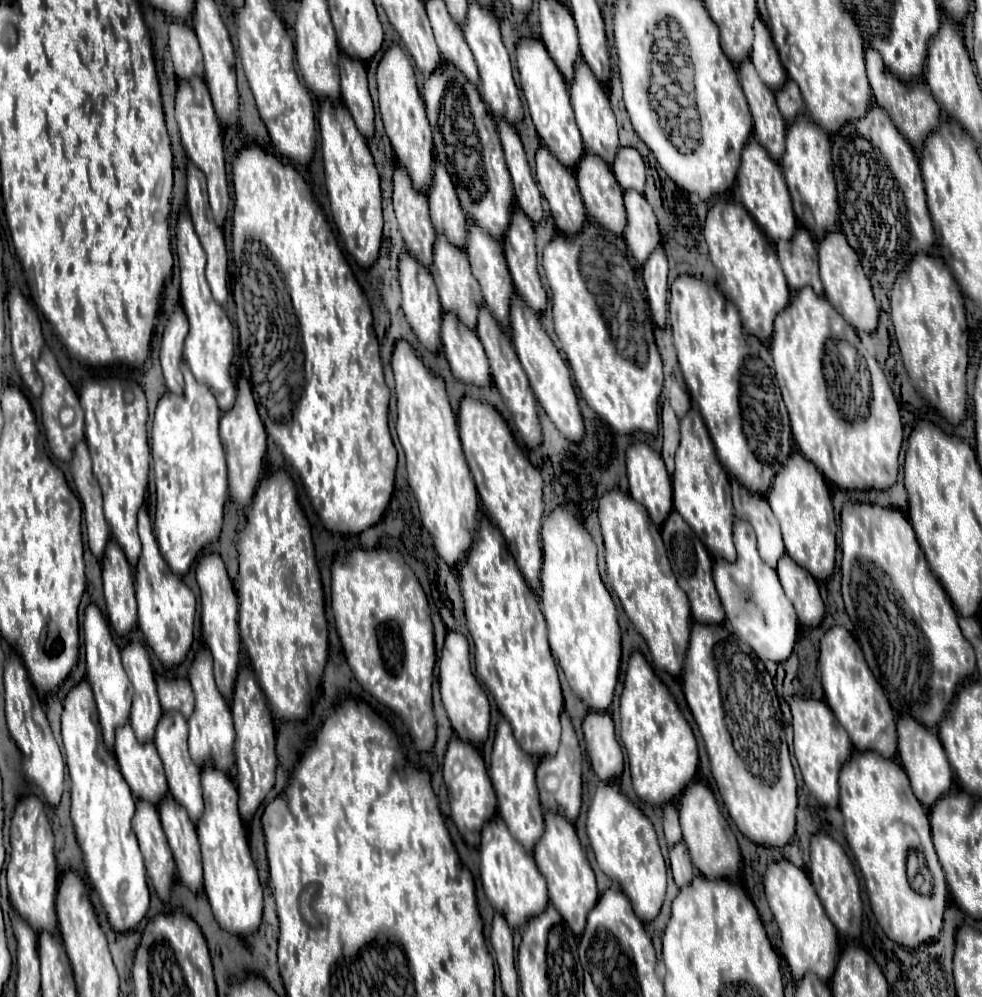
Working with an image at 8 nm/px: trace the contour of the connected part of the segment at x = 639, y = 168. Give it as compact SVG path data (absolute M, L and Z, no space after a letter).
M620 148L612 164L612 172L622 186L622 190L644 192L646 184L646 166L636 148Z

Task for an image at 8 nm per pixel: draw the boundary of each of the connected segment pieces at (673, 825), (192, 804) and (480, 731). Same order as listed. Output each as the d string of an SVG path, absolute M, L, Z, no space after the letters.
M672 804L664 806L664 834L666 834L666 842L668 846L676 844L682 840L682 828L680 828L680 818L678 818L678 810Z
M164 712L164 716L160 718L160 724L156 726L154 744L158 748L162 762L164 762L170 794L176 798L178 804L182 804L186 808L188 816L196 822L204 812L202 788L200 788L200 768L196 768L196 764L192 764L192 758L188 756L188 742L186 740L188 740L188 722L184 720L184 716L180 716L180 712Z
M448 632L444 650L440 656L440 670L438 670L438 680L440 680L440 692L442 692L442 702L448 712L448 718L452 722L454 734L466 742L472 744L482 744L488 738L488 724L490 724L490 702L488 696L484 694L482 686L478 684L472 662L470 662L470 646L466 636L460 632Z

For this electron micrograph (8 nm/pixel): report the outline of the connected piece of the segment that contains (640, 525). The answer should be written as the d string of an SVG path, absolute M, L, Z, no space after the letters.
M614 488L608 496L604 496L604 500L600 500L598 518L606 546L606 574L612 590L620 598L636 630L646 638L654 664L678 676L684 666L692 620L688 596L684 596L684 590L672 576L660 528L648 520L646 508L634 502L632 496L620 488Z

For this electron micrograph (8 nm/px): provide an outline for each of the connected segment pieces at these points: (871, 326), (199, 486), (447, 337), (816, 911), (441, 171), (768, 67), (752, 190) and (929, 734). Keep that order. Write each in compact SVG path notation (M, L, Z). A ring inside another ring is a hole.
M832 228L832 232L828 232L828 236L824 236L820 240L818 262L820 262L820 278L824 284L824 294L826 294L828 302L846 318L846 322L850 322L854 326L854 330L874 332L876 322L878 322L878 308L874 302L872 284L870 284L868 276L864 274L860 258L850 248L846 236L838 228Z
M182 364L182 374L186 380L186 392L182 396L164 394L158 402L154 422L152 422L152 464L154 464L154 480L156 480L156 518L154 518L154 534L160 546L160 552L172 572L184 576L196 554L220 536L222 520L224 520L224 504L228 500L228 466L224 448L218 436L220 408L216 408L216 398L208 392L206 384L200 384L188 364Z
M444 314L442 344L452 368L452 374L462 382L486 386L490 382L490 368L480 338L472 328L464 328L456 316Z
M776 860L764 874L764 892L774 920L780 928L784 958L790 966L792 976L800 980L806 972L814 972L818 974L818 978L830 980L838 956L838 932L828 916L824 916L824 906L820 904L820 898L816 896L808 874L790 860Z
M434 164L432 188L428 188L430 216L434 228L444 234L454 246L464 248L466 242L466 214L460 208L456 188L442 164Z
M756 18L756 22L754 22L754 46L752 46L750 58L752 58L760 78L764 80L764 84L768 84L774 92L784 86L788 76L786 76L784 66L780 64L780 56L776 52L772 34L762 18Z
M750 138L742 152L742 164L738 170L738 188L742 194L744 208L752 214L752 218L758 222L758 226L774 240L790 240L796 230L796 216L792 210L792 200L786 188L784 174L776 160L770 158L766 148L756 140Z
M900 716L896 724L898 724L900 764L912 782L912 790L916 798L926 808L930 808L942 794L946 794L952 788L952 766L948 764L948 758L944 756L944 748L940 748L940 738L936 736L936 732L924 728L924 724L912 720L912 716Z

